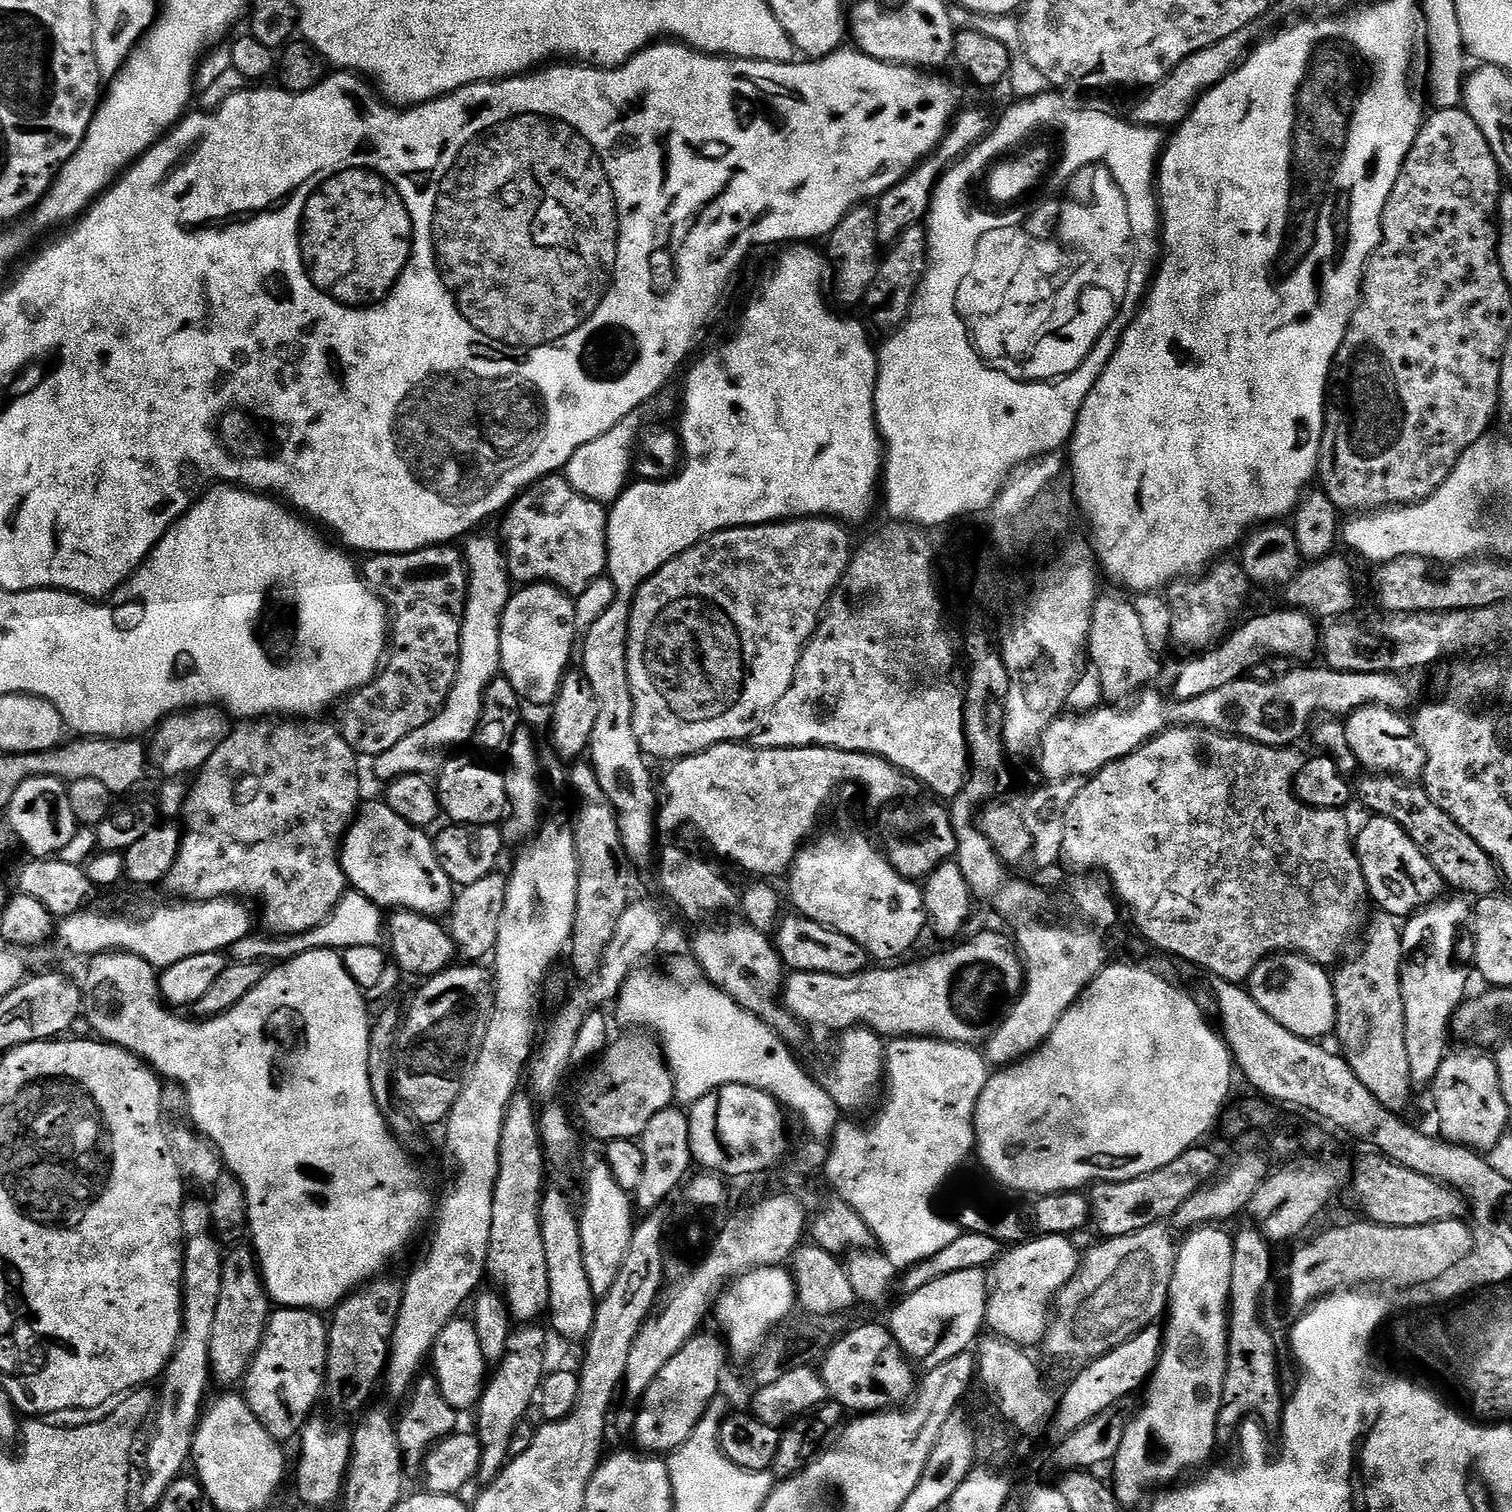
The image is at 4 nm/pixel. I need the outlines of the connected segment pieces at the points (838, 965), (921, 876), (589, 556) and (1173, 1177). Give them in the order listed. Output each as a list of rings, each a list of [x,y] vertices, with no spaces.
[[[799,914],[791,915],[785,915],[774,929],[776,953],[784,961],[785,969],[794,972],[821,972],[849,976],[865,971],[869,967],[870,957],[867,950],[858,946],[854,938],[846,938],[846,934],[838,934],[833,928],[822,926]]]
[[[927,799],[917,804],[896,802],[879,809],[883,855],[888,857],[890,866],[894,866],[902,878],[913,882],[923,881],[941,863],[951,861],[956,854],[956,831],[951,811],[935,799]]]
[[[553,474],[525,488],[507,509],[504,520],[502,544],[508,558],[509,577],[517,585],[527,586],[537,582],[553,584],[569,596],[577,598],[600,576],[605,575],[608,567],[608,513],[599,500],[592,500],[572,487],[571,479]]]
[[[1197,1146],[1195,1148],[1188,1148],[1181,1156],[1174,1158],[1174,1162],[1170,1162],[1170,1166],[1162,1166],[1158,1170],[1154,1170],[1145,1176],[1139,1176],[1133,1180],[1110,1180],[1091,1185],[1091,1227],[1096,1227],[1097,1230],[1101,1232],[1099,1234],[1101,1237],[1111,1238],[1137,1232],[1146,1226],[1159,1224],[1165,1218],[1171,1217],[1172,1213],[1178,1210],[1178,1206],[1182,1206],[1182,1202],[1186,1202],[1186,1198],[1190,1198],[1190,1194],[1194,1194],[1199,1188],[1203,1188],[1209,1180],[1217,1175],[1218,1164],[1216,1168],[1216,1156],[1210,1149],[1204,1147],[1205,1146]]]

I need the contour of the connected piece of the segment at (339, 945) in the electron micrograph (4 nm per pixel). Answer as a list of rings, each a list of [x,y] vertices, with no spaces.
[[[355,890],[345,891],[344,896],[336,904],[336,908],[327,920],[311,931],[304,931],[300,935],[277,936],[275,934],[263,934],[254,932],[244,939],[239,939],[238,942],[233,944],[228,950],[229,957],[234,961],[258,961],[258,962],[283,962],[285,960],[292,960],[298,953],[309,952],[310,950],[320,948],[333,948],[336,951],[343,952],[350,946],[376,946],[383,939],[384,936],[384,918],[381,909],[376,907],[372,900],[368,900],[360,892]]]

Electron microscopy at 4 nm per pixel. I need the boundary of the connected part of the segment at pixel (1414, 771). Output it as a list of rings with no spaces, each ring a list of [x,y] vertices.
[[[1357,708],[1343,721],[1346,742],[1350,742],[1350,750],[1354,750],[1356,763],[1361,769],[1416,782],[1424,775],[1424,751],[1415,738],[1411,723],[1400,716],[1403,715],[1391,708]]]

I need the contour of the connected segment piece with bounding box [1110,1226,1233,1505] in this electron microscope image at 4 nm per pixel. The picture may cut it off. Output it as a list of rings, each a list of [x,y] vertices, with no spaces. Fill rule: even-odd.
[[[1201,1226],[1193,1228],[1187,1233],[1188,1236],[1183,1241],[1179,1241],[1176,1249],[1176,1261],[1172,1267],[1172,1277],[1168,1286],[1168,1304],[1166,1307],[1166,1321],[1168,1325],[1162,1328],[1162,1343],[1160,1345],[1160,1357],[1156,1359],[1156,1368],[1153,1369],[1150,1379],[1147,1381],[1146,1389],[1150,1396],[1145,1400],[1144,1405],[1140,1408],[1140,1413],[1125,1426],[1124,1430],[1119,1433],[1117,1454],[1110,1463],[1112,1469],[1111,1487],[1114,1489],[1114,1496],[1121,1505],[1132,1504],[1147,1488],[1159,1489],[1161,1486],[1171,1485],[1173,1482],[1179,1481],[1183,1472],[1188,1472],[1191,1468],[1196,1468],[1199,1464],[1207,1465],[1208,1459],[1212,1456],[1212,1451],[1216,1448],[1216,1419],[1220,1416],[1220,1408],[1222,1409],[1222,1401],[1224,1399],[1224,1374],[1228,1371],[1228,1326],[1229,1326],[1229,1295],[1230,1286],[1230,1268],[1231,1268],[1231,1252],[1233,1237],[1223,1232],[1220,1226]]]

